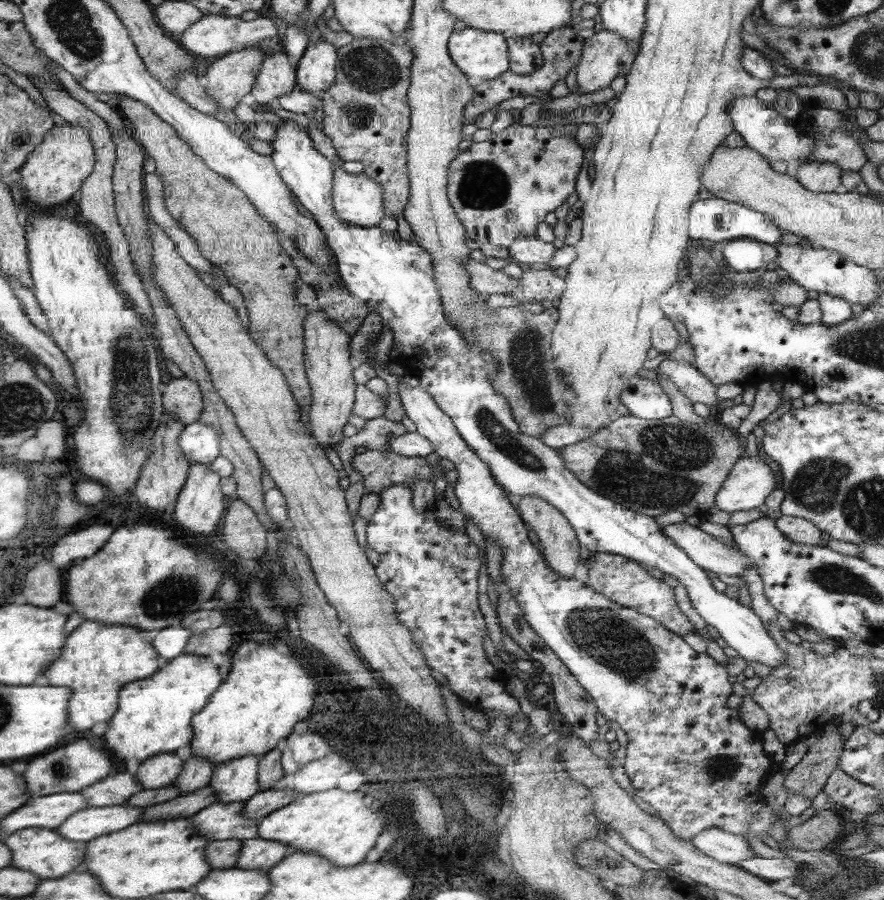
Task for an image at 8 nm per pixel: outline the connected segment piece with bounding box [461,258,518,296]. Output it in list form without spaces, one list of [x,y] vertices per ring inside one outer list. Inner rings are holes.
[[[465,258],[461,262],[472,275],[470,286],[482,296],[503,296],[512,291],[518,280],[506,275],[503,271],[492,269],[486,263],[478,262],[471,258]]]

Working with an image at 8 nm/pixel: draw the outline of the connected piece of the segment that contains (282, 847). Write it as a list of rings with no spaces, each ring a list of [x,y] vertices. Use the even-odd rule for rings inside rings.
[[[262,837],[243,840],[237,866],[246,870],[264,870],[266,873],[291,851],[290,846],[280,841],[266,840]]]

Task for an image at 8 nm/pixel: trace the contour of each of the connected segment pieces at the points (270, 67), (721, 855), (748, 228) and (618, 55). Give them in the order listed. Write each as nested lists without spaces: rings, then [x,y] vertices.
[[[272,52],[259,70],[250,101],[268,105],[279,97],[290,94],[298,84],[297,75],[297,67],[286,52]]]
[[[718,828],[697,833],[690,842],[704,854],[724,864],[738,865],[741,860],[755,856],[747,839]]]
[[[716,197],[693,202],[688,213],[687,225],[692,241],[710,240],[710,242],[728,242],[731,245],[739,239],[752,239],[776,246],[784,233],[771,220],[767,220],[765,214],[743,204]]]
[[[606,28],[595,32],[592,37],[584,41],[580,60],[575,68],[576,82],[583,93],[591,93],[608,88],[615,78],[624,77],[628,74],[635,55],[635,46],[625,41],[618,33]]]

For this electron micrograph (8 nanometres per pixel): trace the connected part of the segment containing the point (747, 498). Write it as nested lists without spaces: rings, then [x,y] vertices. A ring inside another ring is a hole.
[[[740,457],[716,493],[715,507],[731,514],[756,509],[776,488],[776,474],[761,457]]]

